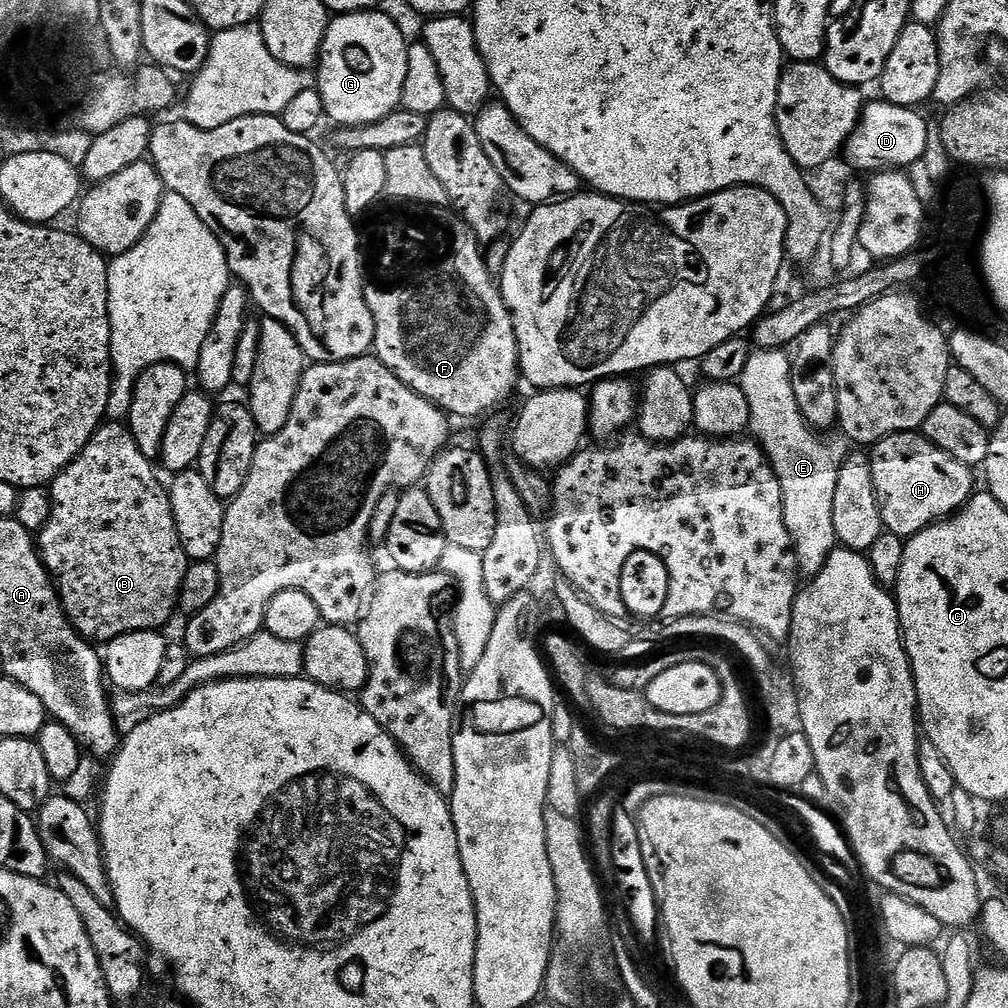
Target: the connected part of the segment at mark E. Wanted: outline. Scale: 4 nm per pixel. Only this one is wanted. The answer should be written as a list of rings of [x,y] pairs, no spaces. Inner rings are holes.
[[[756,350],[749,355],[745,362],[745,368],[739,374],[738,387],[741,395],[745,398],[747,427],[750,432],[752,428],[753,434],[751,433],[751,435],[754,437],[755,443],[762,449],[767,463],[770,465],[771,475],[772,472],[776,475],[776,484],[780,487],[778,507],[784,519],[784,529],[788,534],[791,547],[794,549],[795,563],[797,560],[802,567],[816,570],[830,555],[830,547],[828,548],[830,536],[826,531],[826,521],[828,520],[828,505],[834,479],[838,474],[838,467],[836,468],[835,462],[832,461],[831,450],[808,430],[809,425],[798,407],[793,392],[793,381],[794,369],[787,351]]]

